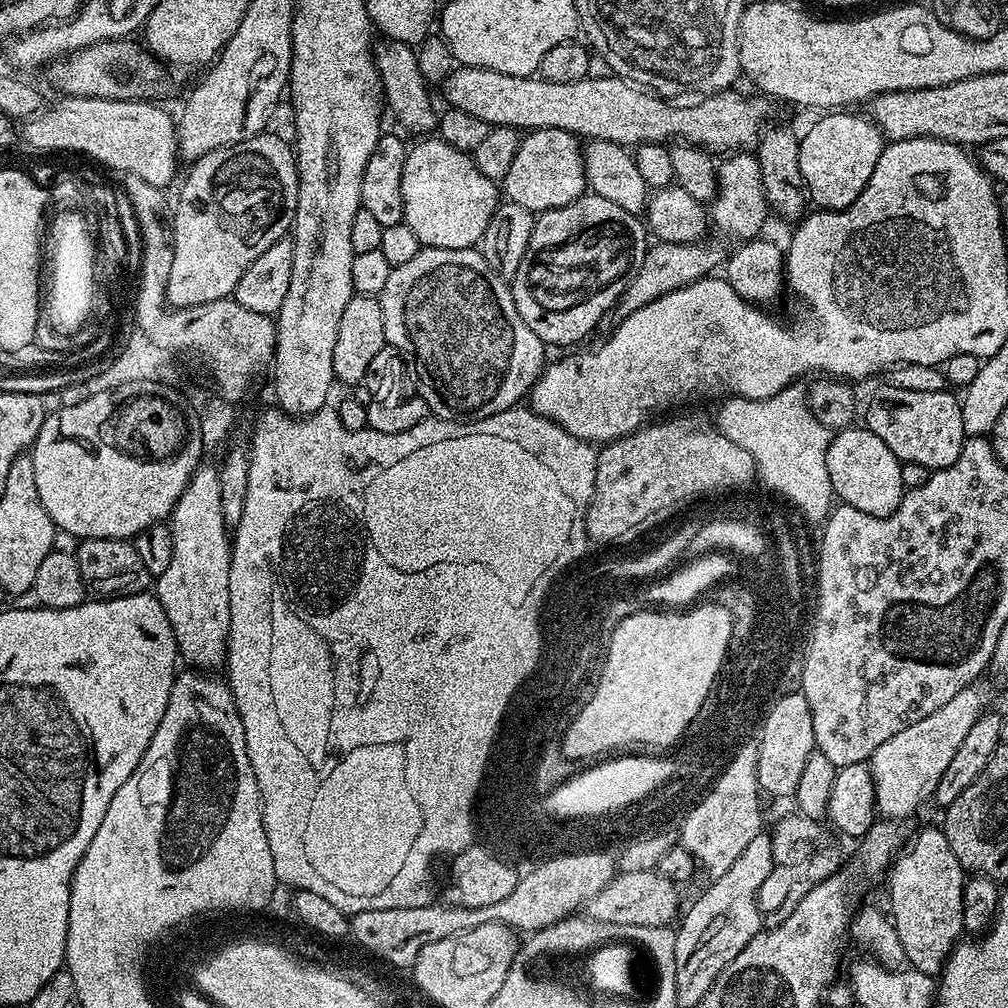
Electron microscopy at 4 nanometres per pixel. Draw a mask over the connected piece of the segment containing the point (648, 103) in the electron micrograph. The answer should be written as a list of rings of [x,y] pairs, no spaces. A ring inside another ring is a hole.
[[[463,66],[453,67],[452,73],[444,79],[442,85],[444,96],[448,99],[447,103],[451,107],[458,110],[466,110],[466,114],[474,114],[474,118],[482,118],[482,122],[486,122],[490,126],[503,126],[506,128],[514,128],[517,130],[531,130],[534,128],[557,128],[558,130],[566,130],[572,132],[578,138],[587,138],[588,140],[609,140],[615,144],[625,146],[639,146],[642,144],[658,144],[667,141],[667,136],[683,137],[687,143],[697,146],[703,146],[708,150],[717,150],[716,148],[732,148],[728,150],[744,150],[749,146],[755,145],[760,139],[762,125],[764,120],[764,108],[756,100],[747,100],[742,93],[737,90],[725,90],[722,92],[713,92],[705,95],[705,100],[701,104],[692,104],[689,108],[675,108],[672,104],[667,104],[664,100],[659,100],[659,95],[653,94],[651,91],[645,90],[643,87],[637,86],[615,74],[604,78],[585,78],[578,82],[550,82],[549,80],[541,80],[535,75],[531,76],[511,76],[510,74],[498,74],[498,70],[486,70],[485,68],[466,68]]]

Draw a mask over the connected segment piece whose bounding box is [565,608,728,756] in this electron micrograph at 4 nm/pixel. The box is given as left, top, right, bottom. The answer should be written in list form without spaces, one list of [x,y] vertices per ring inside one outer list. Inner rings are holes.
[[[714,608],[712,612],[696,612],[694,622],[692,618],[666,620],[662,616],[638,616],[636,620],[628,620],[620,627],[620,631],[616,632],[611,660],[608,661],[608,668],[605,668],[600,692],[596,693],[592,704],[584,709],[583,716],[580,716],[575,728],[568,734],[565,744],[568,755],[587,755],[633,740],[639,743],[672,740],[694,714],[700,700],[706,698],[704,692],[716,672],[716,666],[720,663],[726,638],[728,616],[718,608]]]

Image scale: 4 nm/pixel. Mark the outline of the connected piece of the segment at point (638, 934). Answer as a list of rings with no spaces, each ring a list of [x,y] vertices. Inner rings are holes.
[[[573,914],[566,920],[559,920],[557,924],[551,924],[545,928],[531,933],[528,940],[519,945],[518,952],[521,957],[532,960],[535,956],[557,956],[563,958],[568,952],[574,950],[586,950],[589,946],[599,948],[607,945],[607,940],[637,940],[648,951],[647,959],[654,969],[660,983],[660,997],[667,1001],[676,995],[676,963],[674,962],[674,942],[676,933],[671,927],[643,928],[642,926],[622,926],[621,924],[607,924],[598,922],[583,915]]]

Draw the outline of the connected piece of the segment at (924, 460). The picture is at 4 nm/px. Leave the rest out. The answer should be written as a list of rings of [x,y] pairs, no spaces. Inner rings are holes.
[[[884,382],[880,389],[868,400],[868,409],[863,409],[863,423],[890,450],[905,464],[918,462],[918,466],[926,466],[930,470],[945,468],[950,466],[950,462],[958,459],[958,454],[962,454],[964,449],[965,435],[962,426],[963,414],[961,410],[961,401],[955,396],[952,397],[951,391],[945,390],[936,393],[927,393],[925,391],[913,391],[899,389],[889,382]]]

